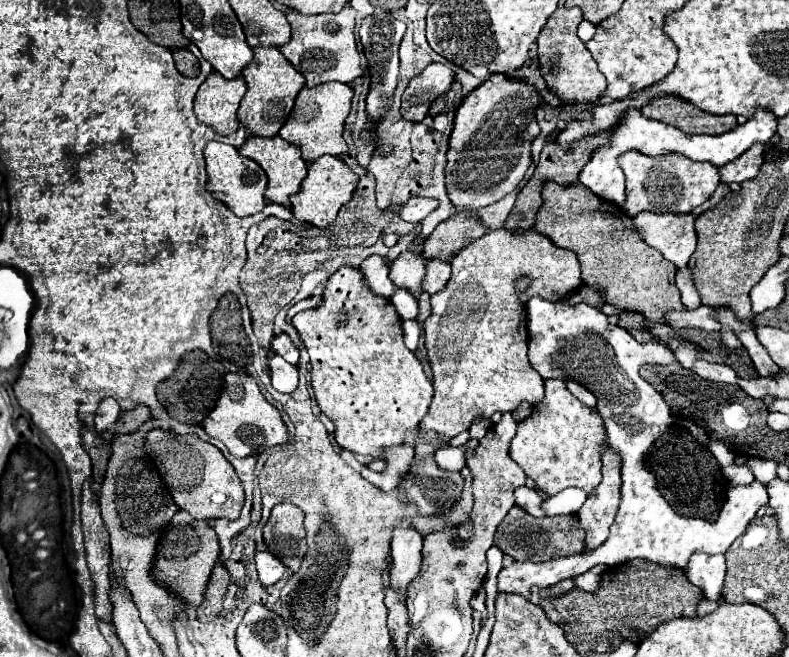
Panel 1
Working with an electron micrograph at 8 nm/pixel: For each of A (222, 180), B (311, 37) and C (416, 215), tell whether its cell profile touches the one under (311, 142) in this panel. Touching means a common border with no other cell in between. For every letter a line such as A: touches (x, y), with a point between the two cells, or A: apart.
A: apart
B: touches (327, 82)
C: apart

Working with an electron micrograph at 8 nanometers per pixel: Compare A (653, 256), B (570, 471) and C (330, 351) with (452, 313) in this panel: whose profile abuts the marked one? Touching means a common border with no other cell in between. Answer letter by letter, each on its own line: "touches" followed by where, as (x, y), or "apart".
A: touches (562, 248)
B: touches (543, 394)
C: touches (430, 402)

